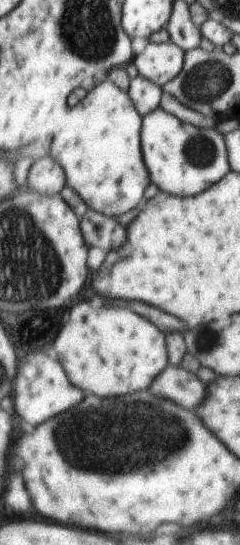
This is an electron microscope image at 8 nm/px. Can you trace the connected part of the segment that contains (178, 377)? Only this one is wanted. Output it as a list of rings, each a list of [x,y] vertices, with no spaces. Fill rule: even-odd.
[[[170,365],[162,372],[162,376],[158,376],[158,380],[154,380],[154,384],[150,384],[150,392],[180,404],[182,408],[196,410],[206,398],[206,384],[202,384],[196,374]]]

